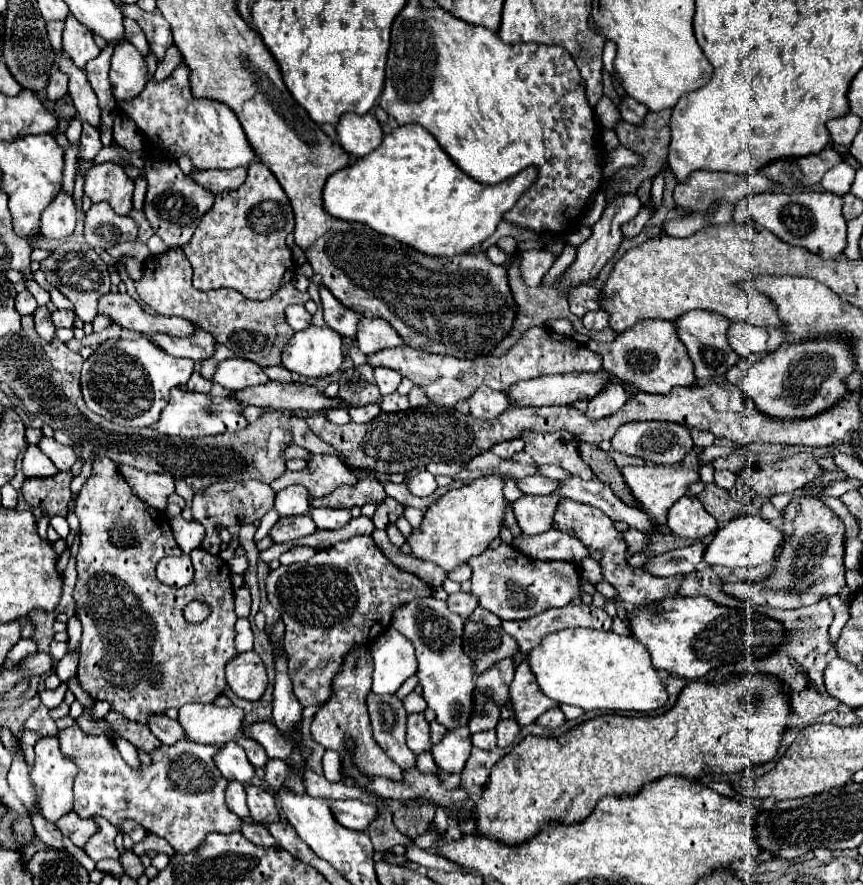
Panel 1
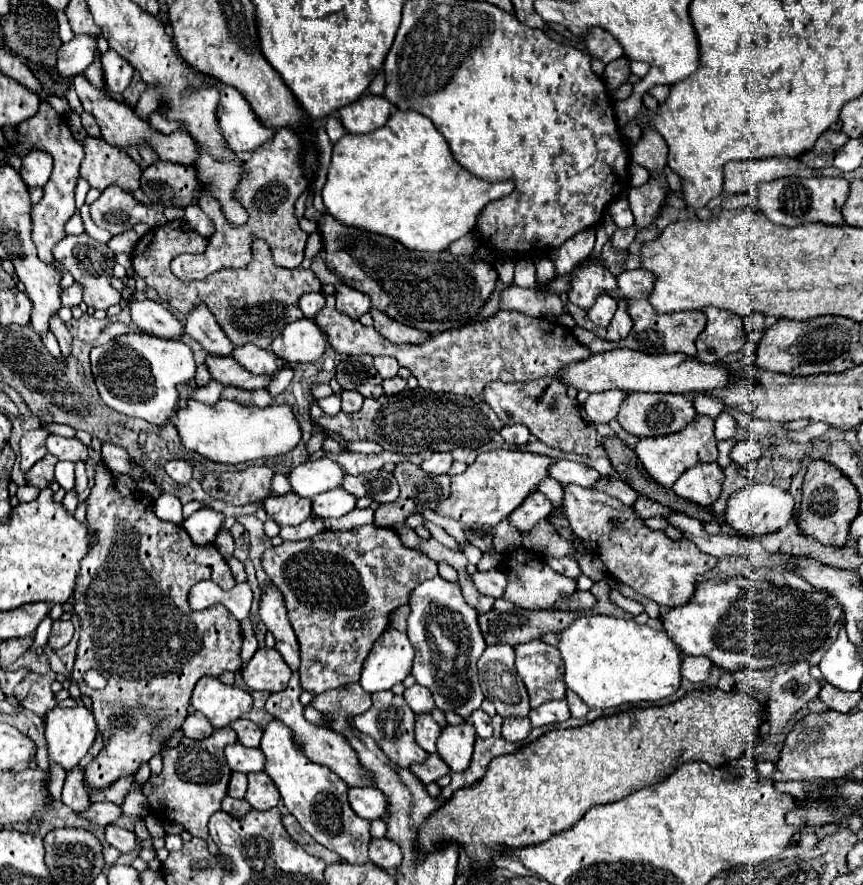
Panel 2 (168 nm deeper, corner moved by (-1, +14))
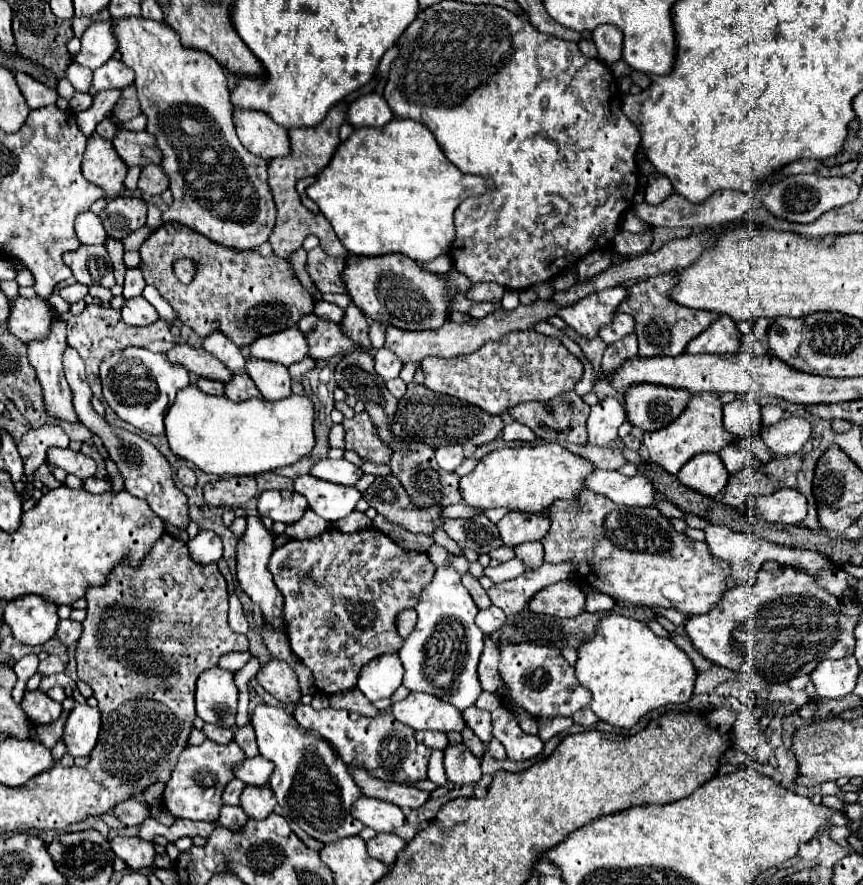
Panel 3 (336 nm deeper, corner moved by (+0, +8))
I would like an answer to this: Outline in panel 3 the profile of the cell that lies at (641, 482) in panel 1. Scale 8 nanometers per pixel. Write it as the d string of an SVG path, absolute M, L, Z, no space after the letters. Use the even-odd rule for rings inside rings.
M694 394L684 408L684 414L670 422L664 430L644 432L644 446L650 452L650 460L670 474L678 474L678 470L696 454L702 452L720 452L724 446L734 442L734 434L724 428L722 422L722 402L720 394Z

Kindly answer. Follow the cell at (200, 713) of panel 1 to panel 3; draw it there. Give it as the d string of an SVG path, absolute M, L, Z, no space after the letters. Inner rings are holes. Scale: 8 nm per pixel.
M220 666L204 670L196 680L196 710L204 722L232 728L238 708L234 674Z

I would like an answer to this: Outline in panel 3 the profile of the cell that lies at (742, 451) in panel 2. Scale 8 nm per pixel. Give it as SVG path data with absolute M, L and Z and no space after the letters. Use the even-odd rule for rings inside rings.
M788 416L768 426L768 430L762 432L762 440L774 452L776 458L782 458L782 456L798 454L806 444L806 440L810 438L810 432L812 432L812 426L806 418Z

